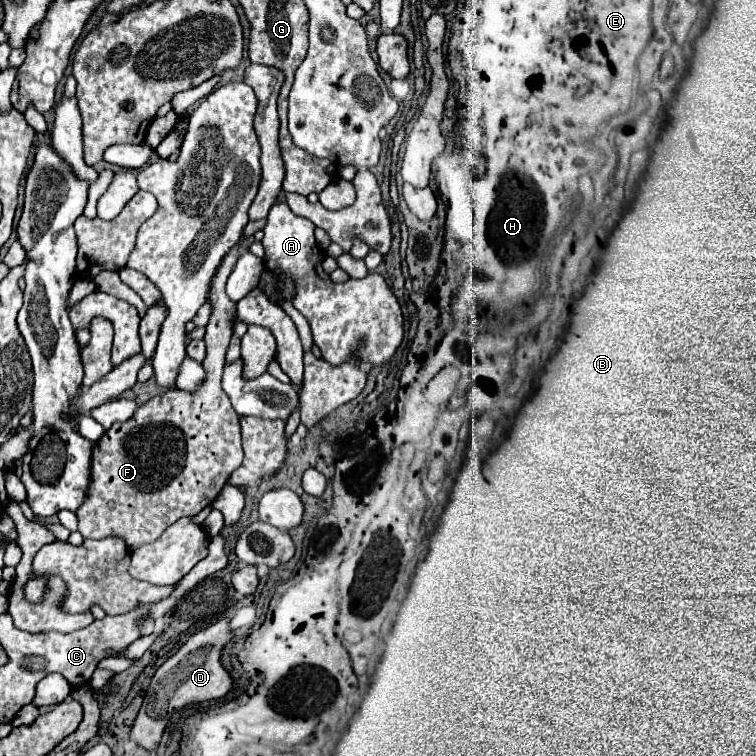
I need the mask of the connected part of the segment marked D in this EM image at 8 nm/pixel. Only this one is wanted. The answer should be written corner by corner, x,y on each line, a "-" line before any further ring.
220,619
212,625
208,625
206,629
194,633
170,659
166,659
156,669
156,673
144,693
144,701
138,711
138,717
130,731
130,737
140,747
144,747
146,751
154,751
158,747
164,727
174,711
178,711
186,705
192,705
192,703
220,699
232,689
232,679
220,663
220,651
230,641
230,637
232,635
228,629
228,619

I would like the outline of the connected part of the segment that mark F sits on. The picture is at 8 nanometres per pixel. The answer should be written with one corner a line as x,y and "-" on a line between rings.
228,253
222,261
218,273
214,275
212,289
208,301
212,303
212,315
206,327
206,359
202,367
206,371
204,383
194,391
170,389
158,397
152,397
148,403
140,405
132,419
124,423
114,423
102,439
94,443
92,449
92,469
90,469
90,485
82,507
78,507
78,531
84,539
104,539
110,535
120,535
128,549
134,551
144,543
156,541
166,527
176,523
180,517
194,517
204,507
212,505
216,495
226,485
230,473
242,463
242,443
240,443
240,415
232,409
230,399
220,387
224,355
228,349
228,341
232,337
232,311
236,311
236,303
232,303
226,295
226,280
232,272
238,255

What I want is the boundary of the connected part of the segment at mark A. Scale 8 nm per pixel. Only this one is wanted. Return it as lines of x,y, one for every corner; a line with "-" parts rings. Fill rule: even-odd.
276,203
270,209
262,245
266,249
264,265
268,269
280,269
284,275
296,281
294,307
308,319
314,343
320,347
320,353
328,363
344,363
350,351
358,351
366,369
384,365
392,359
402,343
404,317
382,275
369,273
362,280
349,279
348,285
334,285
320,265
322,253
318,251
314,239
314,223
294,215
286,203

